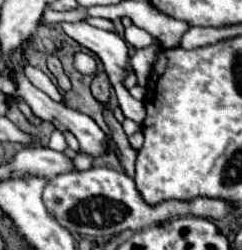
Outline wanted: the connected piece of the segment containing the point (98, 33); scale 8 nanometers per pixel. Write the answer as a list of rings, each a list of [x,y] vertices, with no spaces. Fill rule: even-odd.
[[[80,20],[80,22],[60,22],[60,28],[74,42],[78,42],[82,48],[90,50],[92,54],[96,54],[102,60],[104,70],[106,70],[106,74],[108,74],[114,90],[116,90],[118,102],[120,102],[120,94],[124,94],[122,78],[126,76],[126,66],[130,66],[126,42],[118,34],[94,28],[94,26],[86,24],[84,20]]]

